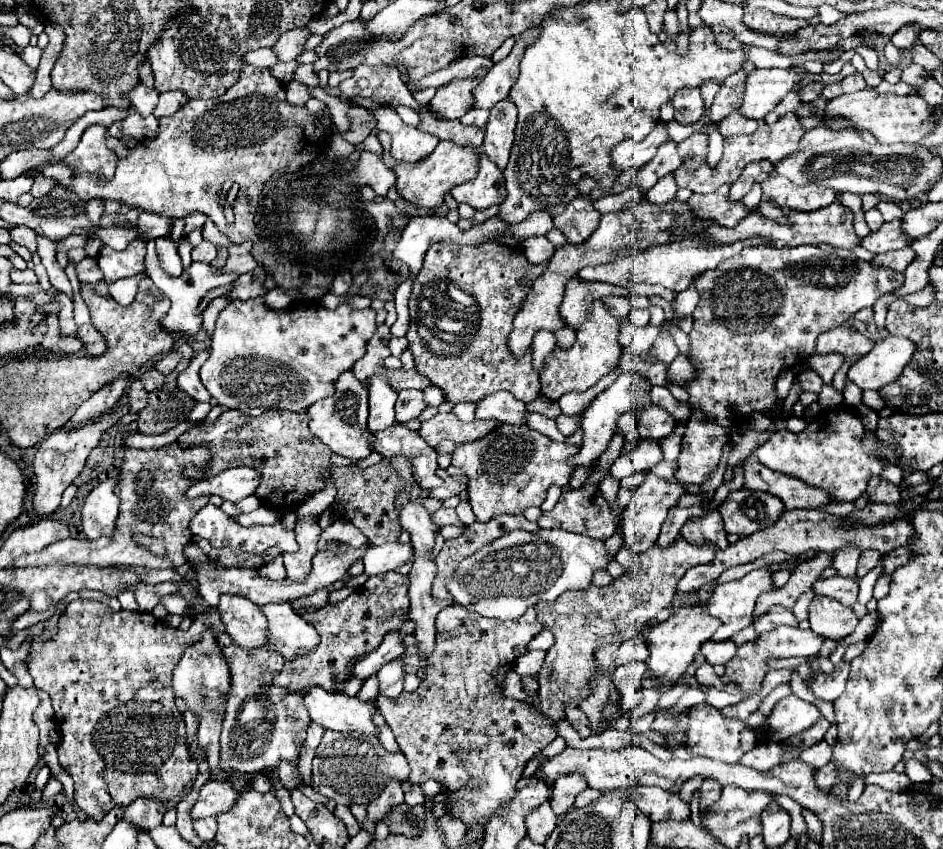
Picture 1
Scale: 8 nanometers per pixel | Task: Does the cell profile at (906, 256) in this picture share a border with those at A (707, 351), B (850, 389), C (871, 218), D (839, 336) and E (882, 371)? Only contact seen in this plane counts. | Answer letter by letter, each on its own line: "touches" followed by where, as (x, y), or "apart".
A: touches (887, 267)
B: apart
C: apart
D: apart
E: apart

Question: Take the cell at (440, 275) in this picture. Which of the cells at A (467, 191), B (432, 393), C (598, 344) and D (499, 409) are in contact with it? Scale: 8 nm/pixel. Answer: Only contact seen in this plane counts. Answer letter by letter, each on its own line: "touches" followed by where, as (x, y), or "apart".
A: apart
B: touches (440, 389)
C: touches (538, 382)
D: touches (509, 392)

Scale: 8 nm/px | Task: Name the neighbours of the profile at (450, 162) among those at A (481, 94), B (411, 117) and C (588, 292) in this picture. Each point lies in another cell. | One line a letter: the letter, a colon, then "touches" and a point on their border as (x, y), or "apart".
A: apart
B: apart
C: apart

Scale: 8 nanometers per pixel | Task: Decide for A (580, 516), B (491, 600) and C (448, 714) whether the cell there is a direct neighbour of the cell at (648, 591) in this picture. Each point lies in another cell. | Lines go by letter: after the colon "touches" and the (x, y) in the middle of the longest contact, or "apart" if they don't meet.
A: apart
B: touches (562, 594)
C: touches (536, 617)

